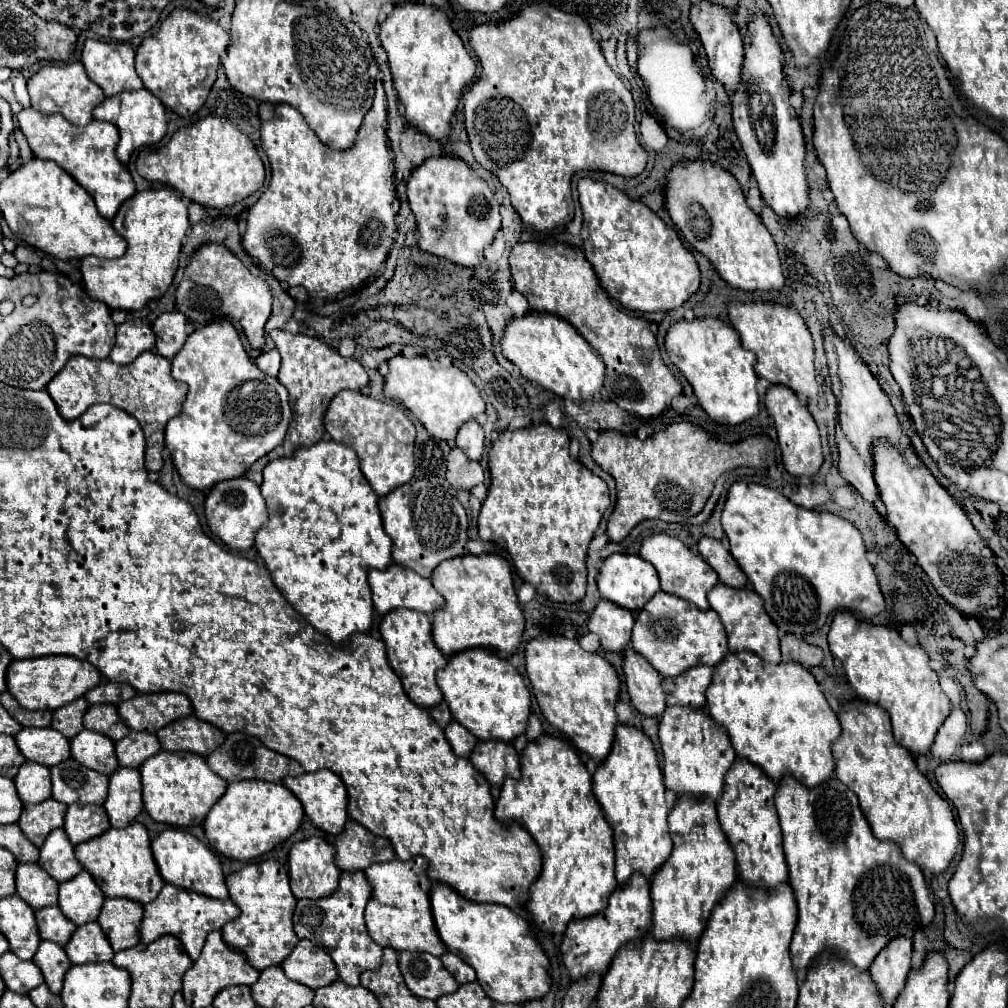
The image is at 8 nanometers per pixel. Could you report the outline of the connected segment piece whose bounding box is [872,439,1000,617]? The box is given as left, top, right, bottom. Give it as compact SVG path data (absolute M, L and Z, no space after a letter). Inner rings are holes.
M878 439L872 445L872 457L874 481L880 499L886 505L886 521L896 529L900 541L916 555L918 565L952 607L970 617L986 617L984 611L1000 603L996 593L1000 581L996 575L994 555L966 517L964 509L936 481L912 445L900 451L886 439Z

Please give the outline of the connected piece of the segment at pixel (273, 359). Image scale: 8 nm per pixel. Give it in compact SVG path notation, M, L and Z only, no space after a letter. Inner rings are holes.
M270 349L270 351L264 351L256 357L256 365L260 367L260 371L264 371L266 375L278 375L280 371L280 353L276 349Z

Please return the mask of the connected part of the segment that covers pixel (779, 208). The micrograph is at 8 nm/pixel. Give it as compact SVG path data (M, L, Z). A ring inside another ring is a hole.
M760 11L748 21L740 87L736 87L732 97L732 121L764 201L776 215L800 215L810 203L804 173L806 147L798 115L788 101L790 85L782 61L784 53L772 33L768 17Z

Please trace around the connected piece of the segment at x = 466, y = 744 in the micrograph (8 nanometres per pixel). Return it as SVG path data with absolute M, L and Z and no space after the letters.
M458 721L448 723L444 733L446 733L446 739L450 741L450 745L458 757L468 757L472 753L474 745L478 743L478 739L466 727L462 727Z

